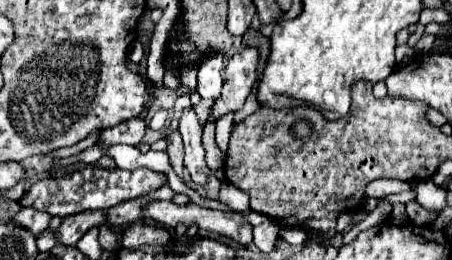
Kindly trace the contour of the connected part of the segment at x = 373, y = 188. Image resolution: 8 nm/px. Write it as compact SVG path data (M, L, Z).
M373 180L367 184L365 196L373 196L373 198L383 198L389 194L399 194L403 190L409 190L411 182L401 182L401 180Z

